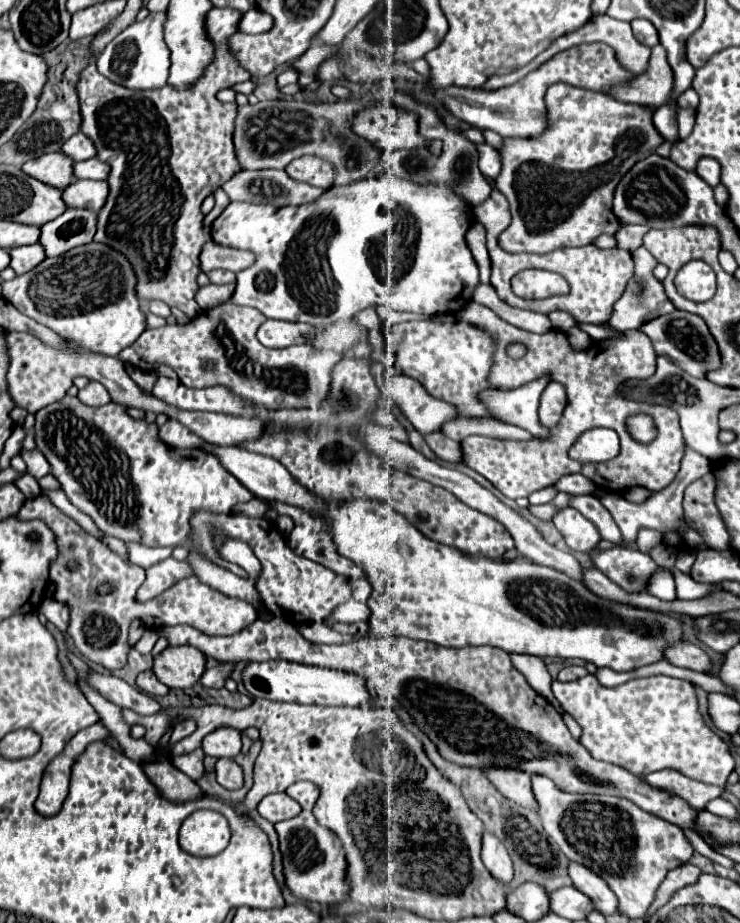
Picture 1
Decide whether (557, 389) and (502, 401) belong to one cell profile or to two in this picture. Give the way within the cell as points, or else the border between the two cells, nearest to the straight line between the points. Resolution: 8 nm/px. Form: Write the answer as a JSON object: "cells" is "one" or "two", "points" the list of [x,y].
{"cells":"two","points":[[548,429],[539,422],[537,410],[539,405],[539,398],[541,397],[543,390],[547,387],[547,384],[549,384],[550,381]]}

